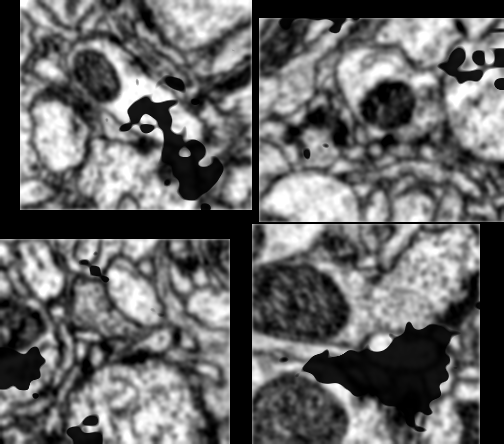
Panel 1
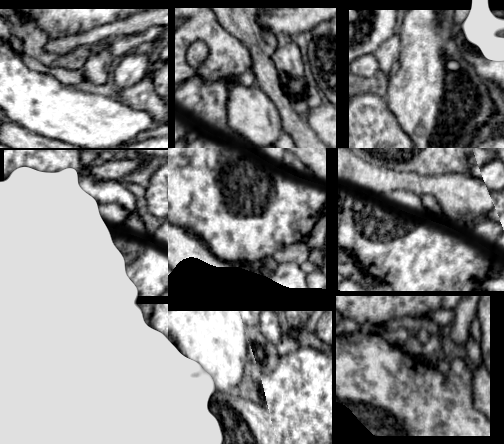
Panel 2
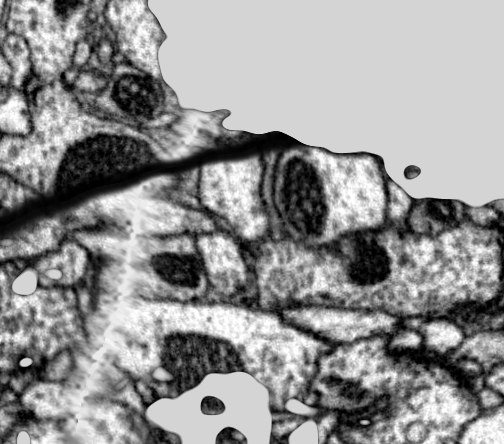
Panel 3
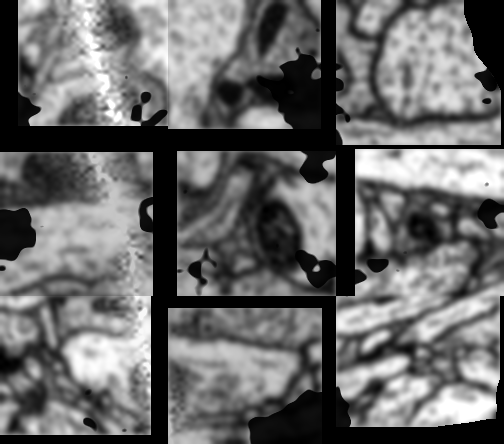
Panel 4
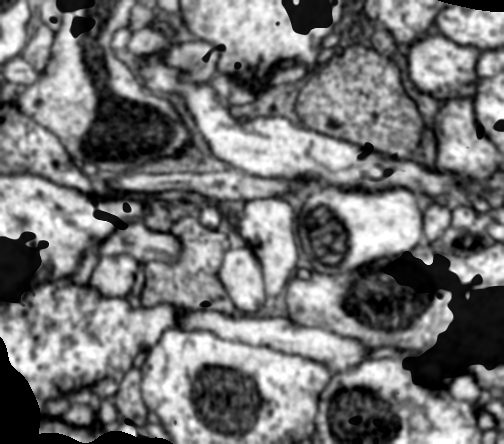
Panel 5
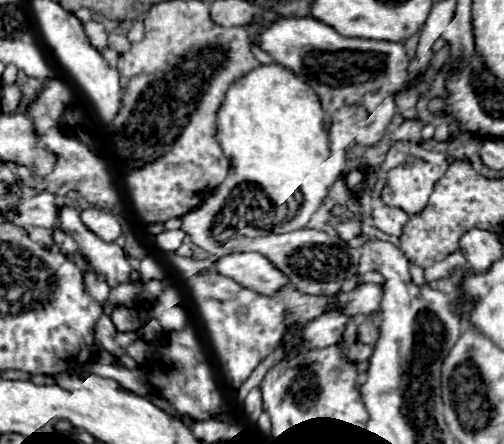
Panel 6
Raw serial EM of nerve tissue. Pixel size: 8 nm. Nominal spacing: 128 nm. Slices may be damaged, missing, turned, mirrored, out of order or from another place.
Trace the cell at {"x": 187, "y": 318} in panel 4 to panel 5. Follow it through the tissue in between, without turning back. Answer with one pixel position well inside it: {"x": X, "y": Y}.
{"x": 242, "y": 274}

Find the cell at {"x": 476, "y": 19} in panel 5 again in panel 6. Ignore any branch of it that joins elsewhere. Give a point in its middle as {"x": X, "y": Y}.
{"x": 363, "y": 0}

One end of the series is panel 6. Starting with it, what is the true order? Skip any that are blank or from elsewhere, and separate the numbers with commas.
6, 1, 2, 5, 3, 4

